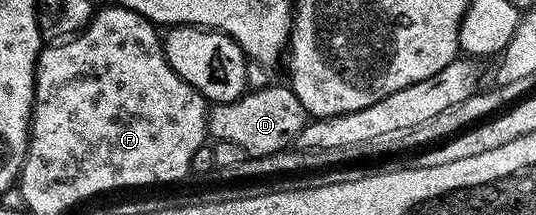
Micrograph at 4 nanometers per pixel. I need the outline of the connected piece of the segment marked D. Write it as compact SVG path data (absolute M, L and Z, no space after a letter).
M289 86L262 87L227 103L215 103L206 113L206 130L214 141L240 145L249 158L264 157L268 153L285 151L297 140L306 127L308 116L300 97Z

